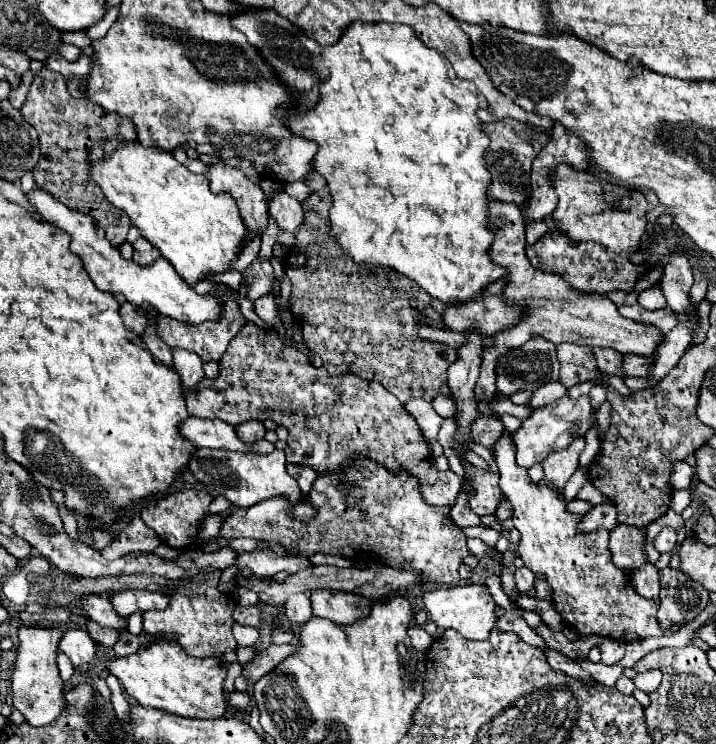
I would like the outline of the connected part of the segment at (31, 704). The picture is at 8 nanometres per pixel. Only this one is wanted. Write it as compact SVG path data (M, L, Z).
M19 627L17 637L17 661L13 669L13 707L19 709L27 723L39 727L55 721L63 711L63 683L59 679L57 669L57 653L59 653L59 641L63 631L57 627Z

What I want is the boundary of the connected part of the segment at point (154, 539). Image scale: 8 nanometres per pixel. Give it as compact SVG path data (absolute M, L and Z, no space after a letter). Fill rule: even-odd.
M133 515L127 527L119 533L119 537L101 551L101 555L109 561L120 559L133 551L153 551L161 545L161 539L149 529L139 515Z

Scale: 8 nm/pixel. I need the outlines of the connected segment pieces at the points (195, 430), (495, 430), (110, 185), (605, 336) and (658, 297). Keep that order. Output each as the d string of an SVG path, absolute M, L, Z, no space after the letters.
M187 417L179 425L179 433L195 447L211 447L211 449L227 449L227 451L243 451L243 453L245 451L271 453L275 449L275 445L265 439L257 441L255 445L245 445L229 423L221 423L215 419Z
M477 417L473 421L473 443L483 447L493 447L493 443L499 439L503 431L503 423L497 417Z
M95 143L89 151L89 177L101 187L103 195L111 205L125 211L131 219L131 225L139 229L153 247L175 267L175 271L193 285L211 271L229 271L229 263L237 257L241 237L245 235L245 225L239 217L239 211L229 195L215 195L209 189L205 175L191 173L183 167L171 151L161 151L159 147L143 147L137 143L125 143L113 153L105 153L105 143Z
M489 201L489 229L493 231L493 243L489 249L489 257L499 267L505 267L507 285L501 293L501 299L517 299L517 303L525 303L525 319L517 323L517 327L509 327L509 331L497 331L497 335L491 335L489 339L493 345L485 347L483 363L481 363L481 375L475 385L475 397L477 399L493 399L495 387L495 363L503 353L509 353L517 347L521 347L527 339L535 335L543 335L545 339L559 343L577 343L581 347L611 347L623 355L653 355L657 353L657 347L663 343L661 331L657 327L645 327L645 323L633 323L633 319L625 319L619 315L615 303L607 295L599 293L587 293L571 287L561 275L545 273L533 269L529 259L525 257L525 221L521 217L521 211L515 203L501 203L501 201Z
M653 283L651 287L647 287L645 291L639 291L639 297L637 297L637 303L641 305L641 307L645 307L645 309L661 309L661 307L665 307L667 303L665 303L665 297L661 295L661 287L659 287L659 283Z

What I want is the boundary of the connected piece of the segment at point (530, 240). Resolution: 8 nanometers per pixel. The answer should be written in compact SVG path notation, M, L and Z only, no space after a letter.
M535 222L526 228L526 246L533 245L537 242L546 232L547 226L544 222Z

